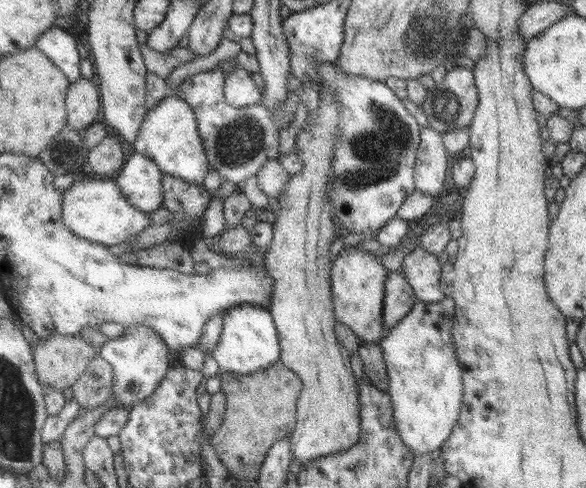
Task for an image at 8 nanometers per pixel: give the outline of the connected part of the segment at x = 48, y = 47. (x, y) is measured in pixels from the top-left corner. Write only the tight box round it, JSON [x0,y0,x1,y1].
[35,23,82,83]

